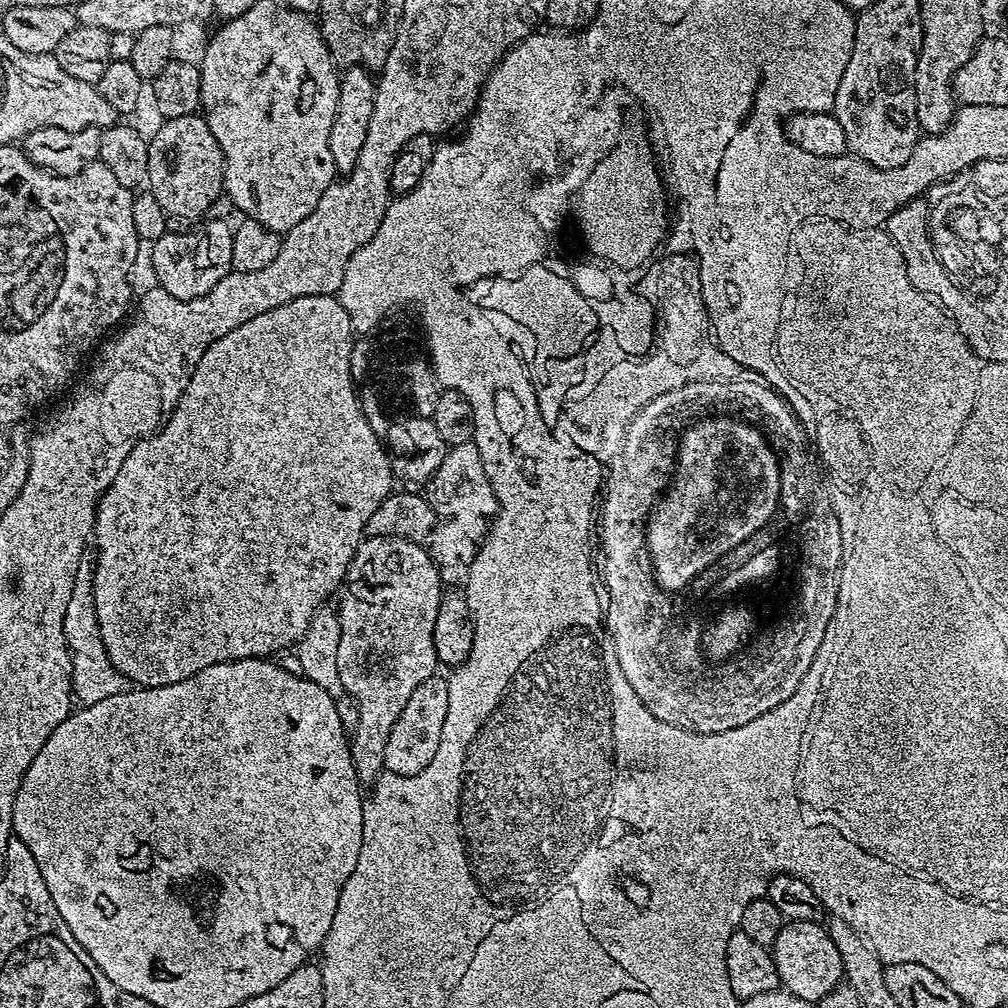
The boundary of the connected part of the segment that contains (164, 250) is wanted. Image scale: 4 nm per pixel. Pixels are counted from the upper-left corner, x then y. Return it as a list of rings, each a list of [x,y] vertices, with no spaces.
[[[208,218],[189,228],[192,228],[189,232],[169,230],[162,238],[152,241],[158,287],[166,290],[166,294],[174,294],[174,298],[179,300],[193,300],[210,294],[210,290],[214,290],[214,286],[218,286],[218,282],[222,282],[222,278],[232,271],[233,225],[228,220]]]

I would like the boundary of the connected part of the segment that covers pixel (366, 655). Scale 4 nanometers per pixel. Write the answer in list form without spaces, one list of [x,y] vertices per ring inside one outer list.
[[[369,536],[361,540],[344,575],[344,583],[338,592],[341,637],[337,666],[338,678],[345,693],[358,706],[358,730],[351,733],[350,747],[354,774],[361,785],[375,784],[381,772],[385,771],[386,741],[390,739],[394,722],[398,722],[398,714],[402,714],[416,687],[426,682],[426,678],[437,675],[434,621],[438,618],[438,602],[442,591],[440,575],[441,569],[433,562],[423,543],[386,536]]]

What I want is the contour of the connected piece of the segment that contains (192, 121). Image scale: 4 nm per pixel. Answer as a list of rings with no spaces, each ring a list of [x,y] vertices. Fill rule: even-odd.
[[[203,115],[164,120],[161,125],[148,140],[147,191],[158,198],[158,206],[162,206],[170,218],[177,216],[180,220],[192,220],[188,222],[199,221],[210,210],[211,202],[224,192],[224,155]]]

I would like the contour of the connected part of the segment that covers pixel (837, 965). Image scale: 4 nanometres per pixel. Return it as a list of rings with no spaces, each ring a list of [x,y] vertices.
[[[797,920],[785,923],[770,951],[783,991],[803,1000],[819,1002],[836,984],[844,980],[842,954],[838,954],[838,946],[834,946],[823,923]]]

